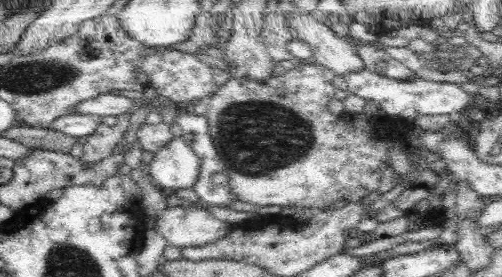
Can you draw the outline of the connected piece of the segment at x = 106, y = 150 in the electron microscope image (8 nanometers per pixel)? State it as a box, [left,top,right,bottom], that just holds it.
[81,122,123,167]

